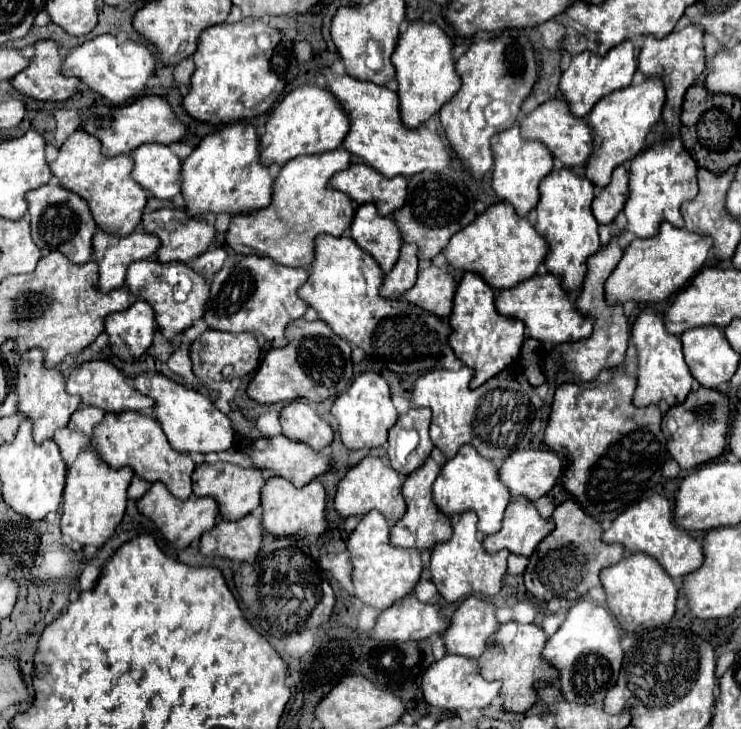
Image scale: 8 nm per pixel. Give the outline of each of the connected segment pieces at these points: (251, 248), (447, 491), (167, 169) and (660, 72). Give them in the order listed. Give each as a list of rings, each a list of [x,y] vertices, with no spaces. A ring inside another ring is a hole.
[[[346,148],[298,156],[286,162],[278,174],[278,180],[274,180],[270,206],[260,208],[256,212],[234,214],[226,234],[226,244],[230,244],[238,254],[244,256],[260,254],[284,266],[310,268],[316,254],[316,236],[330,234],[338,238],[352,224],[352,200],[344,192],[338,192],[328,186],[330,178],[336,172],[346,170],[350,166],[352,154]]]
[[[462,446],[460,452],[442,466],[434,482],[432,494],[438,508],[450,516],[462,514],[466,510],[474,510],[478,514],[478,530],[482,534],[494,534],[500,530],[506,506],[510,504],[512,498],[510,490],[502,484],[498,476],[498,466],[490,460],[484,460],[474,450],[474,446]]]
[[[158,142],[142,144],[132,154],[134,170],[132,178],[150,190],[156,198],[170,200],[182,190],[180,170],[182,160],[166,146]]]
[[[688,24],[686,28],[682,28],[680,32],[672,32],[666,38],[656,38],[656,36],[648,36],[644,40],[644,46],[640,50],[638,56],[638,70],[644,76],[658,76],[664,80],[666,86],[666,104],[664,104],[664,122],[666,122],[666,134],[670,134],[672,128],[676,128],[680,124],[680,108],[682,108],[682,100],[686,90],[700,78],[700,74],[704,72],[704,50],[702,50],[702,28],[696,24]],[[696,50],[700,56],[692,58],[690,52]]]

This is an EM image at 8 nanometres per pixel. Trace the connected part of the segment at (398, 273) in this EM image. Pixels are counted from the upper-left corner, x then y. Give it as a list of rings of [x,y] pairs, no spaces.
[[[402,244],[400,258],[392,272],[384,276],[380,294],[386,298],[400,298],[406,290],[410,290],[416,284],[418,274],[418,246],[414,244]]]

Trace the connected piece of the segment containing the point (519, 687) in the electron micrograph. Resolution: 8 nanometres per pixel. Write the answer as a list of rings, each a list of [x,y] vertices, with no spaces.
[[[508,622],[500,624],[496,634],[488,640],[486,652],[478,658],[480,672],[486,680],[500,680],[502,682],[502,696],[504,696],[504,708],[514,712],[526,712],[538,698],[534,684],[538,680],[544,680],[548,684],[554,684],[560,676],[558,668],[554,668],[544,656],[542,650],[546,646],[546,632],[536,624],[520,624],[520,622]]]

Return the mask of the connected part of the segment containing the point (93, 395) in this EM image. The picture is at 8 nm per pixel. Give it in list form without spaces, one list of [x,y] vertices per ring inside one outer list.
[[[92,360],[92,362],[84,362],[82,366],[78,366],[70,376],[68,376],[68,382],[66,382],[66,390],[70,394],[78,394],[82,398],[82,404],[86,406],[98,406],[106,412],[126,412],[126,410],[138,410],[142,412],[144,408],[146,410],[152,410],[154,408],[154,400],[140,394],[128,380],[126,376],[122,376],[122,372],[106,362],[106,360]]]

